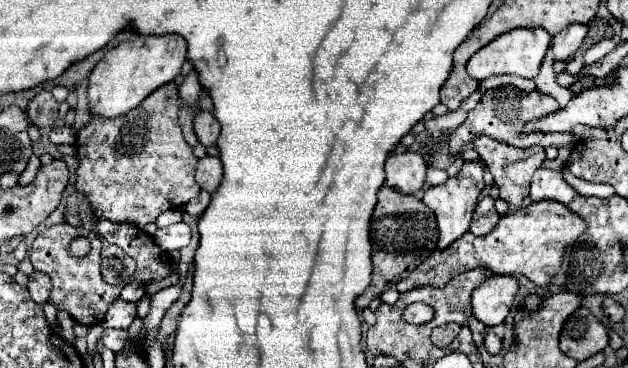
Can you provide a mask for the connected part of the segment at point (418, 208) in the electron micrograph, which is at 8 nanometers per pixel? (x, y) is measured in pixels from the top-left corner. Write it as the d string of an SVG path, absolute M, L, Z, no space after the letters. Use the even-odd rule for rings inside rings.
M382 187L378 193L378 205L372 215L372 247L374 255L374 273L370 287L356 299L358 309L366 309L372 299L380 297L382 291L396 285L400 279L406 279L434 249L438 243L438 227L434 213L414 195L400 195L392 187ZM410 263L410 267L408 267Z

